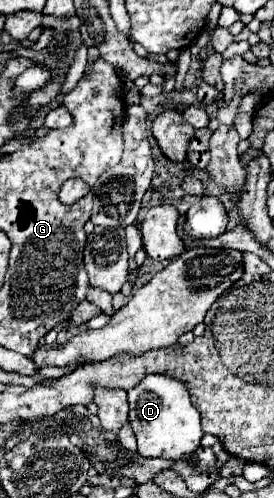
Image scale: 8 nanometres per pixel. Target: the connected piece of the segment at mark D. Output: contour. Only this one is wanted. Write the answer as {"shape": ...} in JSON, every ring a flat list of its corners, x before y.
{"shape":[[146,374,134,388,128,390,130,424,138,440,140,456,162,456,178,460,192,454,202,440,200,414,190,400,188,386,176,378,164,374]]}

